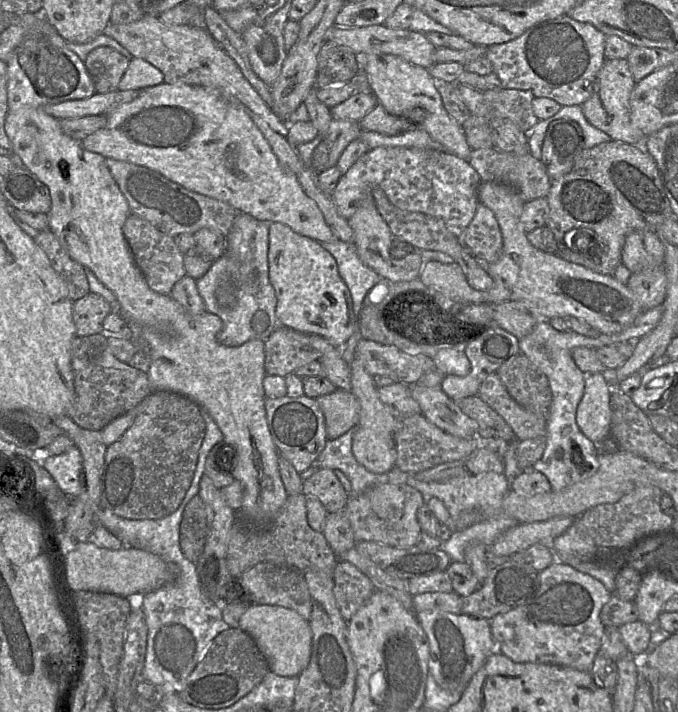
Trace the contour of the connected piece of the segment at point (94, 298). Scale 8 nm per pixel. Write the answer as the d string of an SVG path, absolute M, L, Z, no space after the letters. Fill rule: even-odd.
M93 292L76 300L72 314L76 336L90 336L104 332L103 322L110 312L110 304Z

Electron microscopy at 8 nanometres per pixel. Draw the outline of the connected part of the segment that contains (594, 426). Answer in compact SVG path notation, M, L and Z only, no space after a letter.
M603 374L585 376L583 397L577 407L576 422L580 431L594 444L602 443L610 435L610 399L613 387Z

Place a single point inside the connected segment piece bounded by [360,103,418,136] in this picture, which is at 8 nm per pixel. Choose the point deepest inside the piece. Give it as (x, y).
(379, 120)

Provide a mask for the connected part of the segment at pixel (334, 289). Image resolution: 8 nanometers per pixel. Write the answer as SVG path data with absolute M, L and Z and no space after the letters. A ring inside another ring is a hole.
M269 224L269 279L277 298L276 317L279 325L305 334L316 334L337 348L342 348L358 330L358 316L353 310L350 291L338 272L335 258L319 242L294 232L289 226Z

